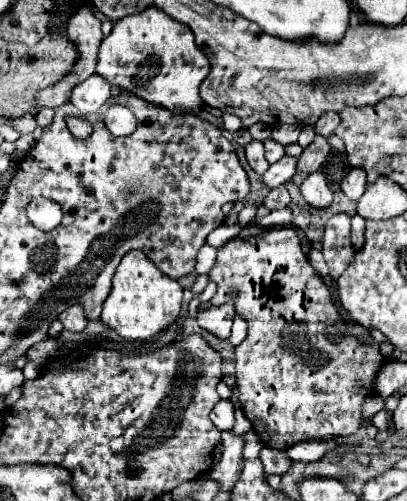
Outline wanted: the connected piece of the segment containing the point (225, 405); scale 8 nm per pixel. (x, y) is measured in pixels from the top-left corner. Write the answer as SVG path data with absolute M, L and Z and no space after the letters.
M220 400L210 412L210 420L218 430L232 430L234 426L234 406L230 400Z

